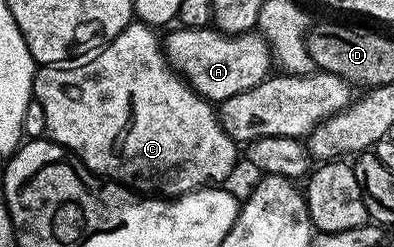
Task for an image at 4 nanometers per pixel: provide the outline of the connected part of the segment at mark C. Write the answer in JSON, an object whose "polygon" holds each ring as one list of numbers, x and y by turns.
{"polygon":[[138,21,131,22,124,31,117,33,117,37,113,37,111,43,106,43,104,47,99,48,90,58,80,62,78,65,40,66,35,72,33,97,39,102,41,109,45,109,46,134,74,156,92,176,98,177,98,175,103,175,99,177,112,183,126,185,128,188,130,188,129,186,136,187,139,191,160,191,163,195,178,197,187,195,191,191,197,191,199,188,208,185,226,184,226,179,230,177,231,170,235,167,237,144,225,133,225,129,219,123,216,108,208,100,201,98,183,80,183,76,178,75,171,68,171,64,167,62,167,57,163,53,160,32,156,28,147,26,146,23,140,23]]}

